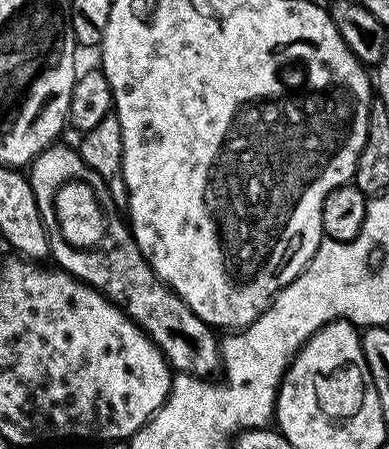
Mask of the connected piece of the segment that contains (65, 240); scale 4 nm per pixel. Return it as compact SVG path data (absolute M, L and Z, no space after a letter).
M63 144L50 145L45 151L38 153L29 166L29 180L33 187L33 195L37 199L37 207L41 211L41 219L47 232L49 257L55 260L52 262L63 272L76 277L78 281L84 281L85 284L98 289L118 309L122 309L128 317L132 317L147 332L151 342L163 352L163 358L175 373L188 373L204 379L214 378L221 369L220 338L217 336L216 330L204 323L168 285L164 285L159 280L153 267L149 267L145 255L141 255L128 222L124 218L122 221L115 213L106 217L101 206L86 201L79 193L59 193L66 185L87 185L88 191L97 200L105 201L105 203L111 201L111 192L107 190L105 179L101 179L101 175L97 175L97 171L93 171L87 166L85 159L81 159L78 148L71 146L70 149L69 146Z

